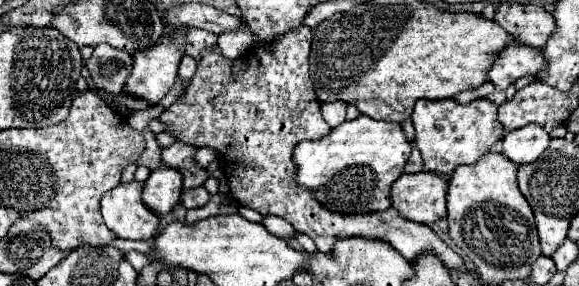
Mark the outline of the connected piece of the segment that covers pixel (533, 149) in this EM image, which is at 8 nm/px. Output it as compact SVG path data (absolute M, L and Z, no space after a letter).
M527 124L503 138L503 154L515 164L535 162L549 146L551 136L539 124Z

